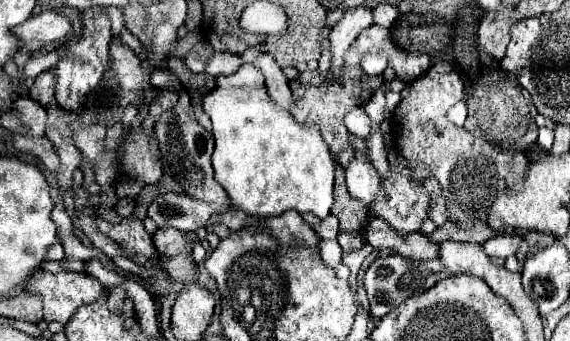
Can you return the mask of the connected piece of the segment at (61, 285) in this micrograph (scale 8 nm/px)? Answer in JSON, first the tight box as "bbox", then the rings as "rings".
{"bbox":[24,269,106,325],"rings":[[[40,269],[28,279],[24,289],[28,293],[32,293],[32,295],[40,295],[42,297],[42,303],[44,303],[44,321],[46,323],[58,321],[62,325],[66,325],[70,321],[70,317],[80,307],[98,301],[106,293],[106,287],[98,279],[94,279],[94,277],[86,275],[86,273],[70,273],[70,271],[46,273],[46,271],[40,271]]]}

